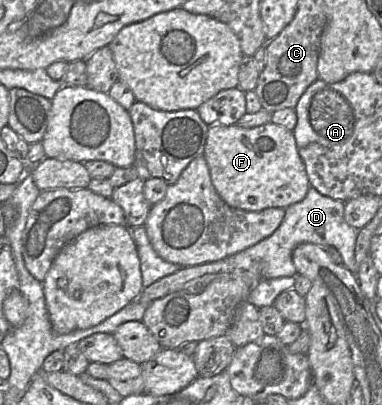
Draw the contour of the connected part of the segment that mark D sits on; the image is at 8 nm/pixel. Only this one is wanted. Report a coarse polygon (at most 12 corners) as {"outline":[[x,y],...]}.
{"outline":[[310,187],[271,236],[229,256],[265,261],[265,279],[295,277],[293,250],[335,247],[357,277],[360,229],[345,202]]}

